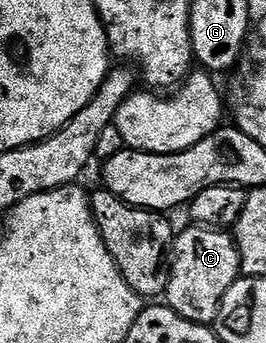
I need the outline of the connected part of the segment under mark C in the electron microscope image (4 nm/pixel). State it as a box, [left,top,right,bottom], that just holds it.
[165,226,240,325]

